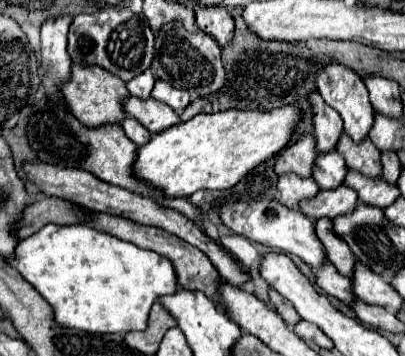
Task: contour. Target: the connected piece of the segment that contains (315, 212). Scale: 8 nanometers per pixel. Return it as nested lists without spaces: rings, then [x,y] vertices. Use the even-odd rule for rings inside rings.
[[[342,185],[332,191],[320,191],[314,199],[306,199],[300,203],[300,211],[312,221],[318,219],[336,219],[340,215],[350,213],[358,205],[358,195],[350,187]]]

